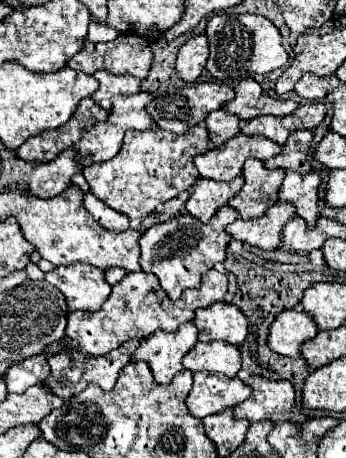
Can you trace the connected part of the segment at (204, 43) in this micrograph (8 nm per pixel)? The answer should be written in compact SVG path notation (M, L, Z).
M199 34L181 46L175 68L185 82L195 82L201 76L207 58L209 58L209 40L205 34Z

